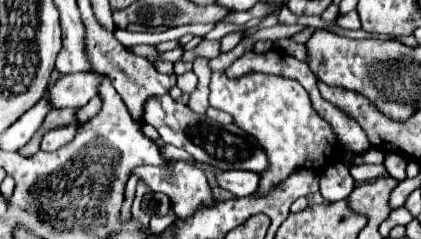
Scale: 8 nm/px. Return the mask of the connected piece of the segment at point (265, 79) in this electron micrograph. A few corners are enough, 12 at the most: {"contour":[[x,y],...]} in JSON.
{"contour":[[212,72],[210,106],[266,152],[252,196],[344,152],[294,80]]}

